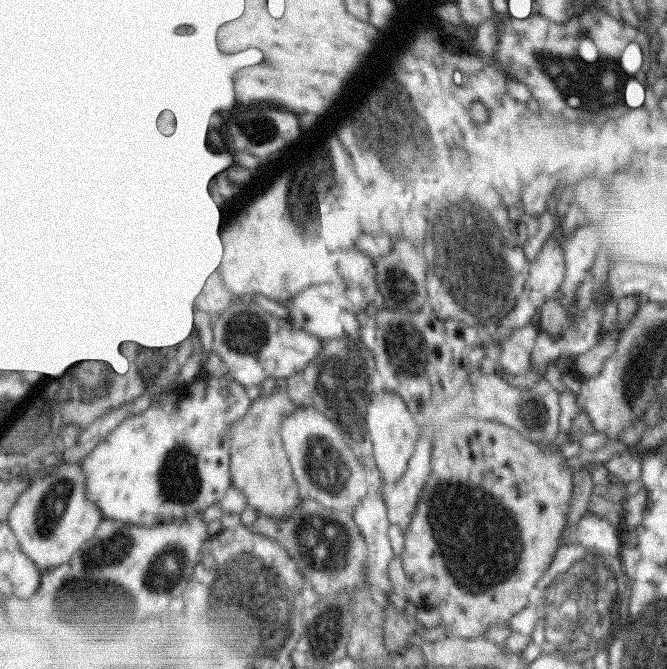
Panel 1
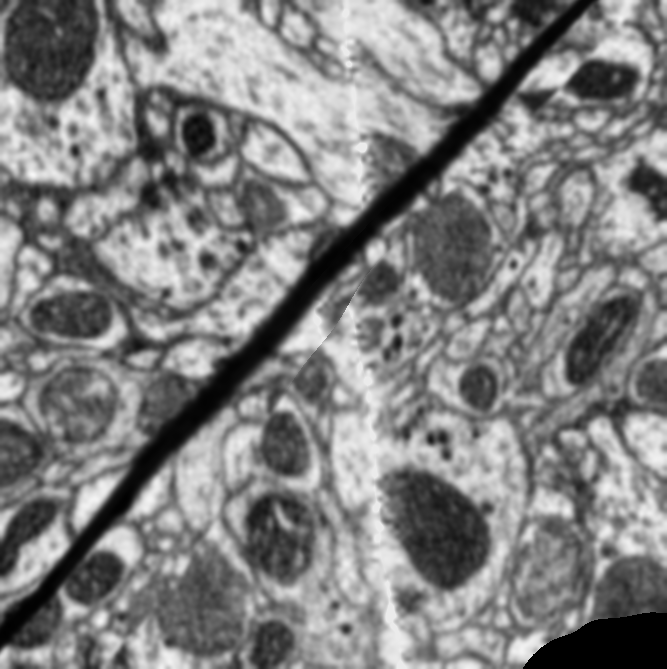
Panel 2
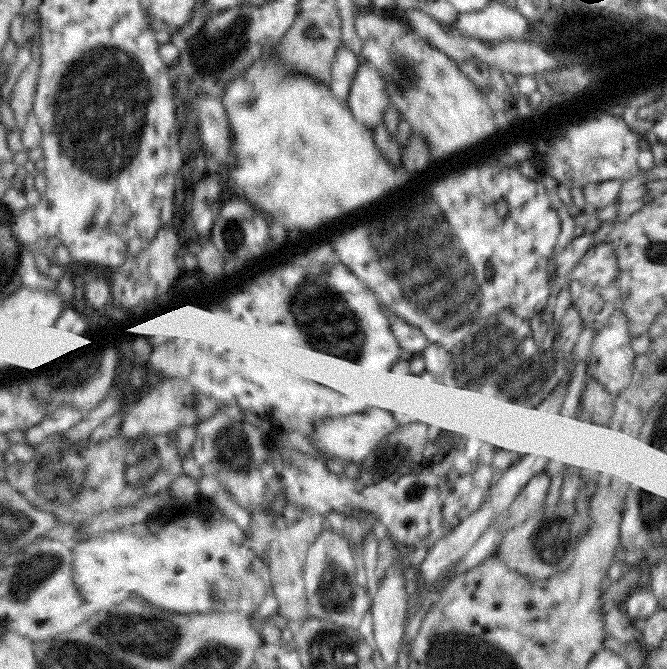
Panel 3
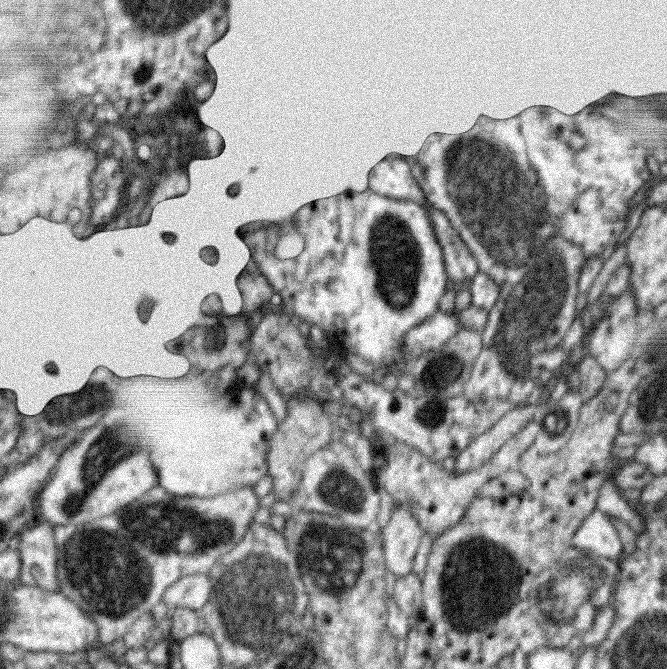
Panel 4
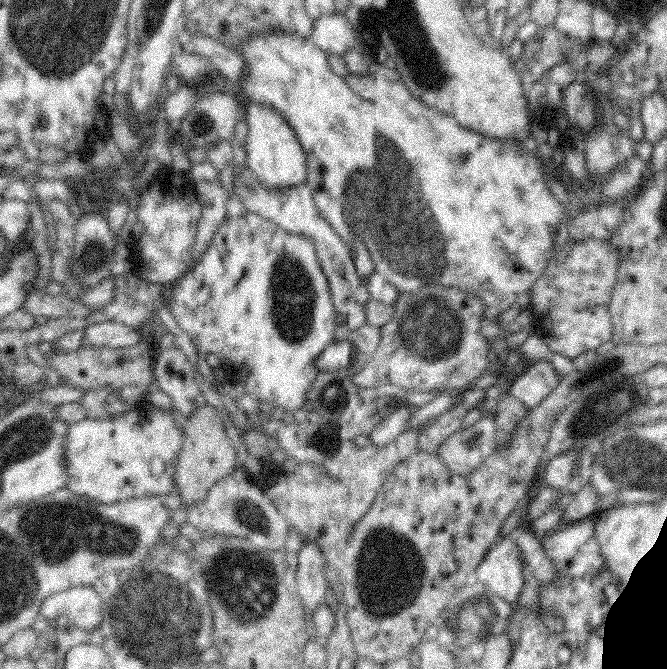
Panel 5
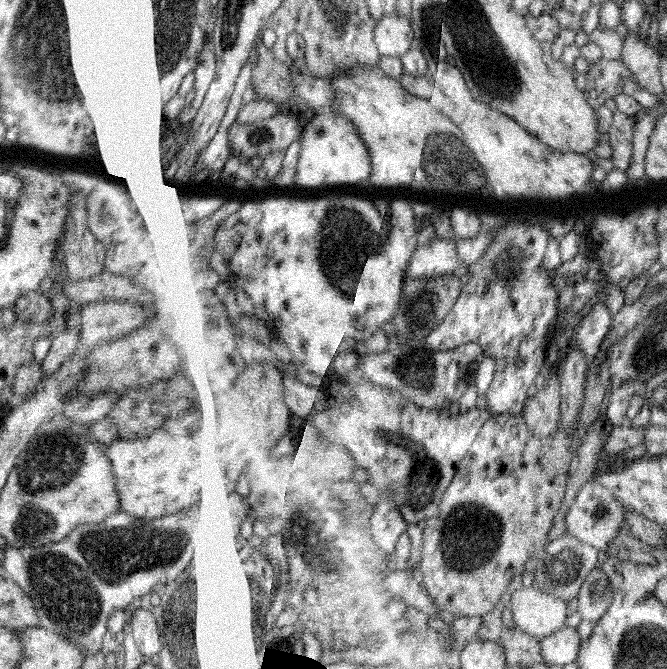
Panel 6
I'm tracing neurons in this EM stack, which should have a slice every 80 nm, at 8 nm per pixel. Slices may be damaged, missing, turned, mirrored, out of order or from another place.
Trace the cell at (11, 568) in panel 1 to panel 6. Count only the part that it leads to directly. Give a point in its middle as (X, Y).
(10, 604)

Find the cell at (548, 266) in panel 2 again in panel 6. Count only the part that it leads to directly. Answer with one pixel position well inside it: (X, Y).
(593, 328)

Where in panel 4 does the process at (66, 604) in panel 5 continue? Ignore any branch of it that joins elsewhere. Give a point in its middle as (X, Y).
(193, 592)

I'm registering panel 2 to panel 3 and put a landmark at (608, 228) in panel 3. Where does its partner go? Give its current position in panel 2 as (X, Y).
(594, 152)

